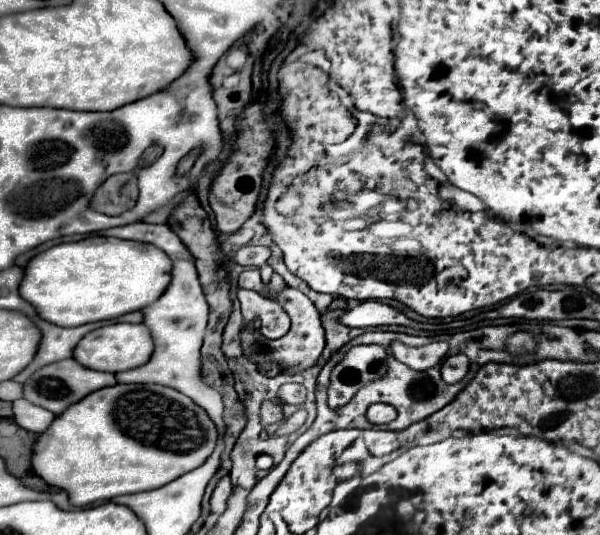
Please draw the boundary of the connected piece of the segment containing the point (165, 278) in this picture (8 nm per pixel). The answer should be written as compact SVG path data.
M89 236L79 242L57 244L37 254L25 268L19 292L37 308L43 320L57 326L79 326L143 310L143 306L163 296L169 284L171 260L157 246Z

